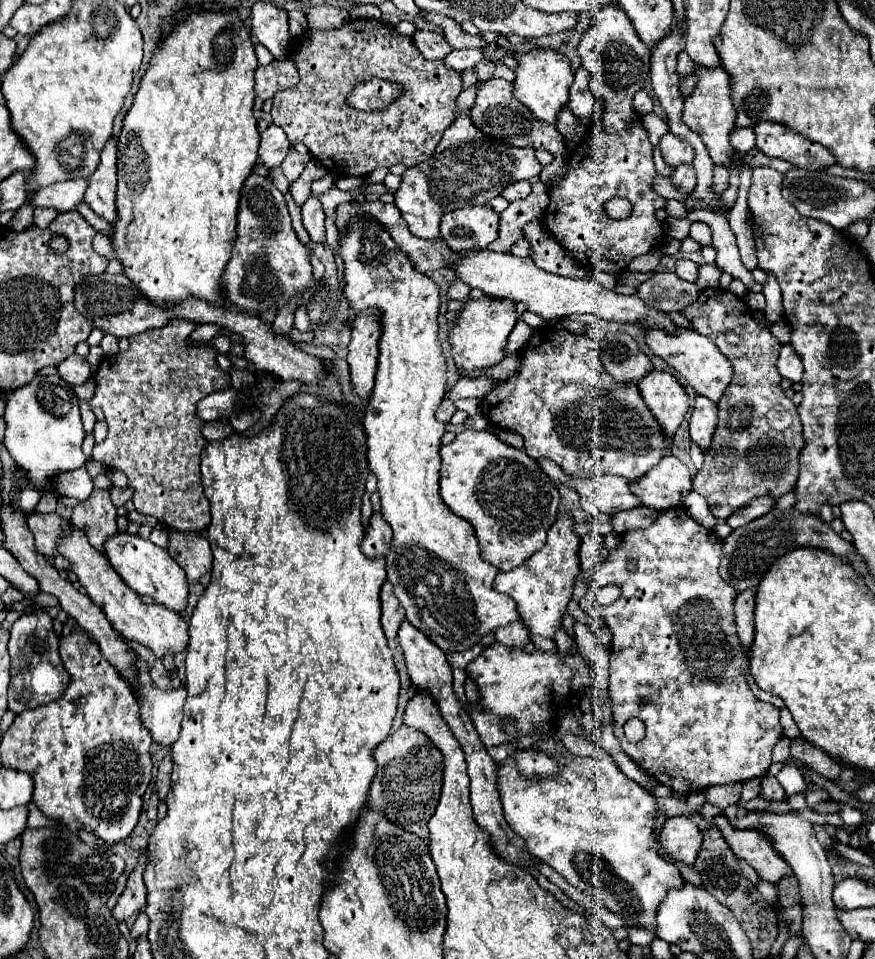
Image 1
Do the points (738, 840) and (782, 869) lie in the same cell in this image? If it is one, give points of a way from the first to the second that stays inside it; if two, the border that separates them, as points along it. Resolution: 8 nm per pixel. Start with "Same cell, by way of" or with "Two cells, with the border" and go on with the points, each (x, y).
Same cell, by way of (750, 856), (779, 869)

